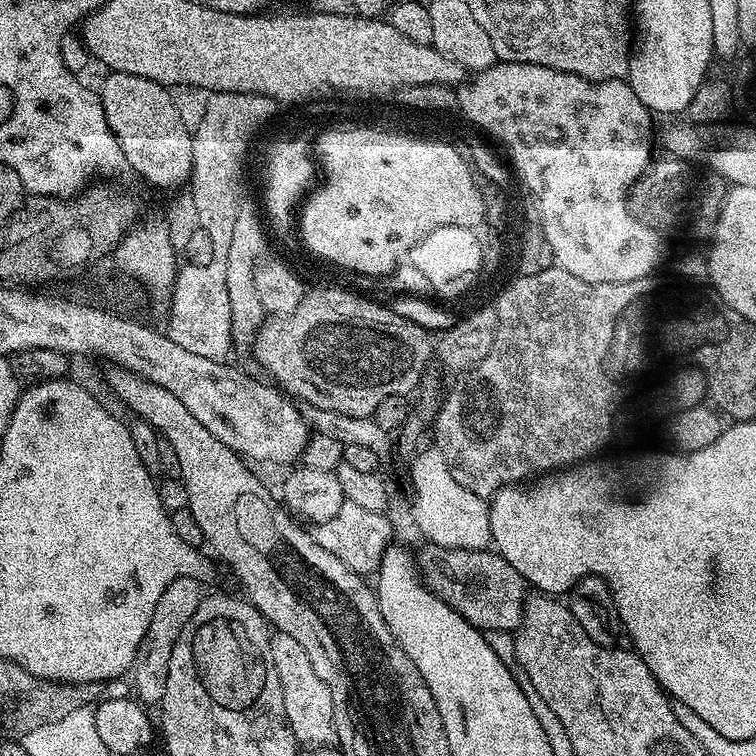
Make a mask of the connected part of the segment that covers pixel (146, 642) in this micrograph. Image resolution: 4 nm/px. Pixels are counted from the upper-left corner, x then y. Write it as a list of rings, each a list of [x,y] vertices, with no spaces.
[[[179,576],[170,586],[166,586],[162,598],[158,598],[158,606],[154,606],[154,618],[150,618],[150,630],[146,630],[146,638],[142,638],[140,649],[136,655],[134,677],[136,676],[136,692],[139,703],[145,706],[159,705],[162,694],[166,694],[166,674],[170,654],[174,650],[174,642],[178,634],[194,618],[194,610],[198,610],[202,599],[201,581],[193,576]]]

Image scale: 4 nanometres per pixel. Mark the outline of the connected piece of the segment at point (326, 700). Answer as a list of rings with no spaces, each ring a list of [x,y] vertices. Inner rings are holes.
[[[276,632],[270,642],[270,658],[274,662],[274,670],[278,670],[278,682],[282,686],[282,702],[286,710],[286,718],[290,730],[294,734],[297,745],[307,746],[308,748],[326,748],[337,743],[336,723],[334,722],[334,702],[330,698],[328,684],[318,678],[310,658],[306,655],[306,650],[302,650],[302,645],[290,634]]]

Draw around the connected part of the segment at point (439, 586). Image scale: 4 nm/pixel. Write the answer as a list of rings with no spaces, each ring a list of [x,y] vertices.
[[[428,544],[418,552],[418,571],[424,587],[483,633],[515,633],[524,623],[524,602],[530,592],[529,585],[522,574],[518,574],[518,570],[514,570],[514,566],[495,551],[440,548],[436,544]]]

